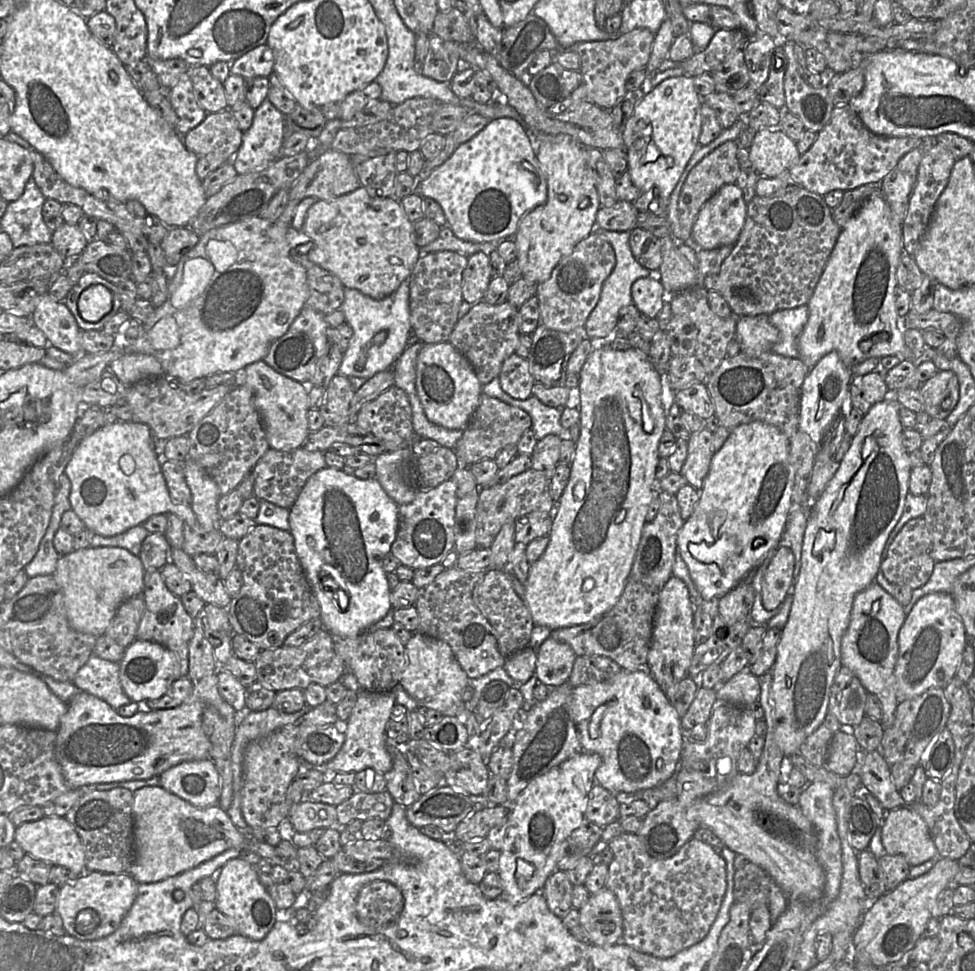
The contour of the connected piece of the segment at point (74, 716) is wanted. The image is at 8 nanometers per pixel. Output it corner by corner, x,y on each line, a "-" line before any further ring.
217,673
209,674
194,682
189,697
179,706
167,709
145,709
144,704
136,714
123,717
104,700
85,691
79,691
68,703
67,711
56,731
55,756
71,788
90,784
130,780
147,780
159,776
167,769
184,761
211,758
211,743
202,729
202,714
207,706
214,706
223,717
234,717
235,727
240,714
220,695

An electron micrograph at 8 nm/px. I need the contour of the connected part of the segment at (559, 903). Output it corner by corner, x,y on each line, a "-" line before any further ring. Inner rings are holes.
556,870
548,877
541,891
550,911
560,919
572,908
572,889
567,874
563,870

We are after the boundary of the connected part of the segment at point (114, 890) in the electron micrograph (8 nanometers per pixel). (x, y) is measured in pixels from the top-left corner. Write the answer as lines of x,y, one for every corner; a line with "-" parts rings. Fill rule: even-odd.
85,872
59,888
55,914
67,935
79,940
99,940
115,933
138,894
138,883
130,874

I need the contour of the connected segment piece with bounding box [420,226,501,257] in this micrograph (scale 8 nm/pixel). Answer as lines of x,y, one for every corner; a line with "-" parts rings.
448,226
442,227
439,236
430,244
421,247
421,255
437,251
453,251
467,257
476,252
484,252
489,255
492,251
496,250
501,241
489,242
470,242
456,237
453,231

